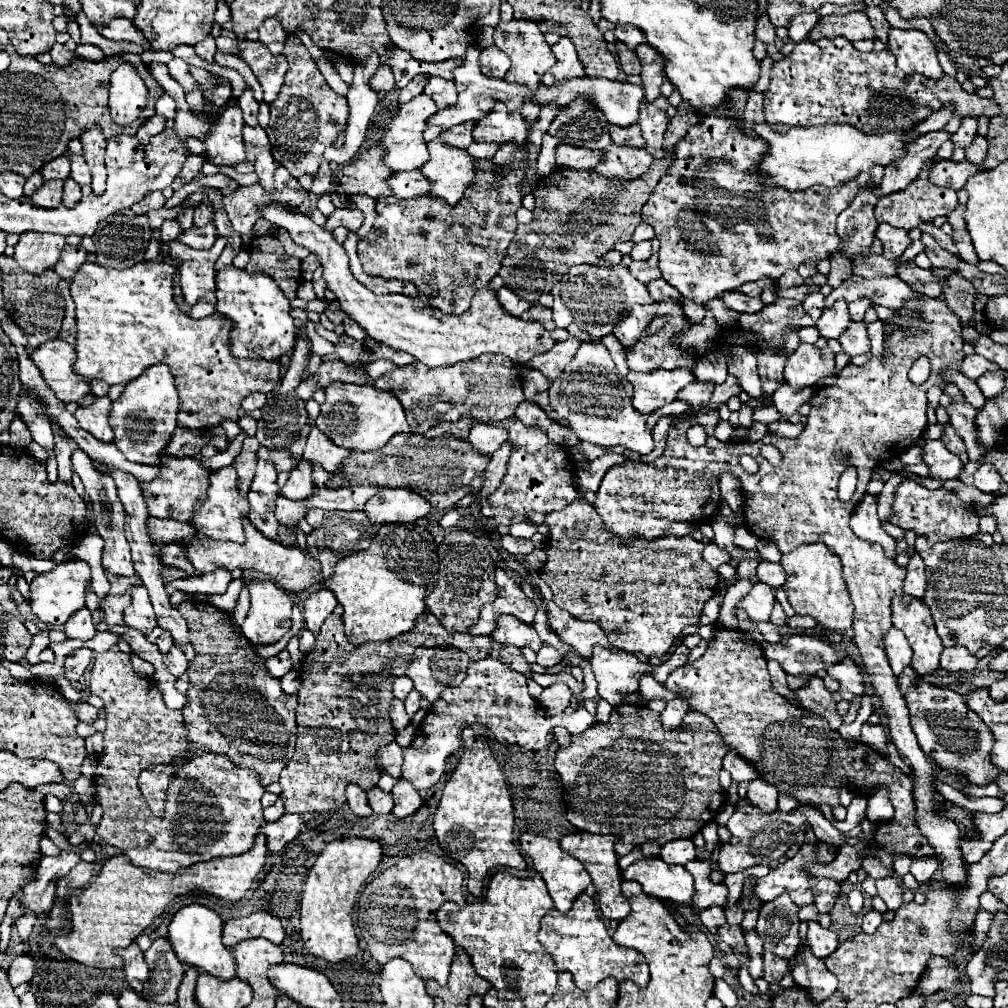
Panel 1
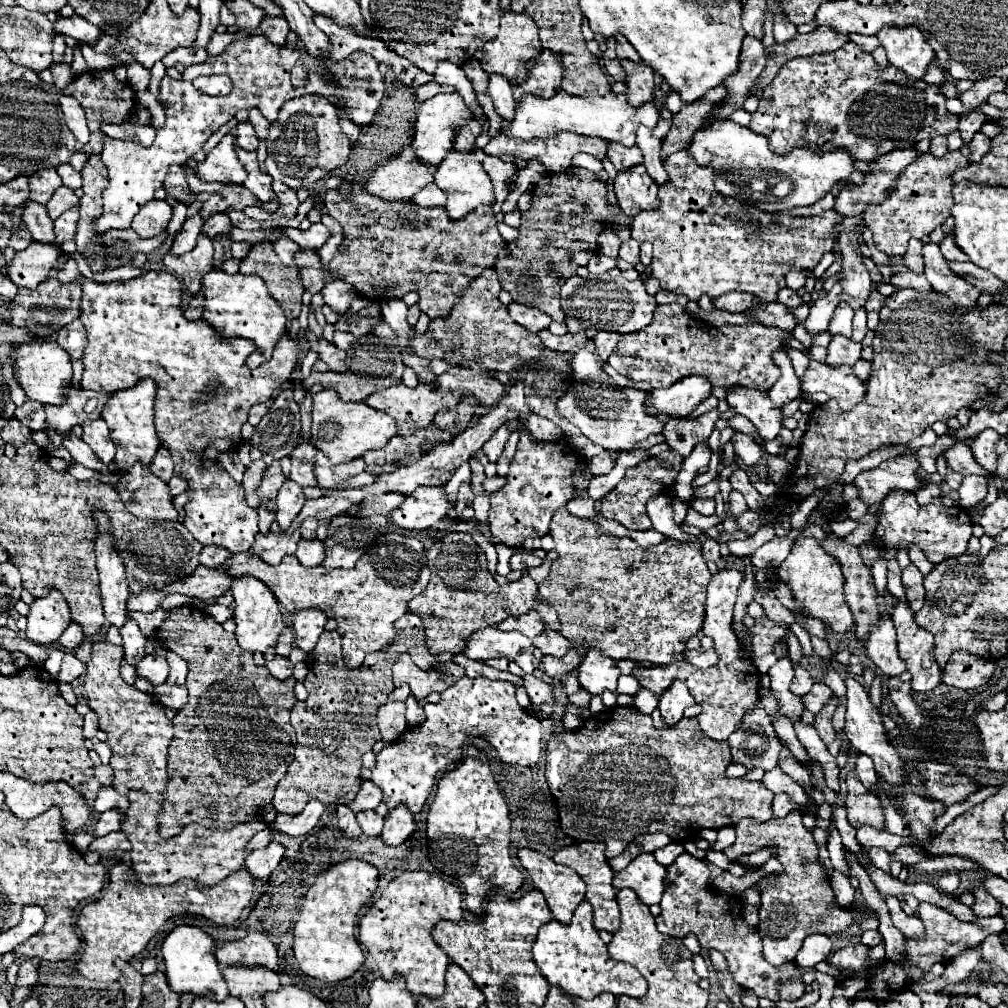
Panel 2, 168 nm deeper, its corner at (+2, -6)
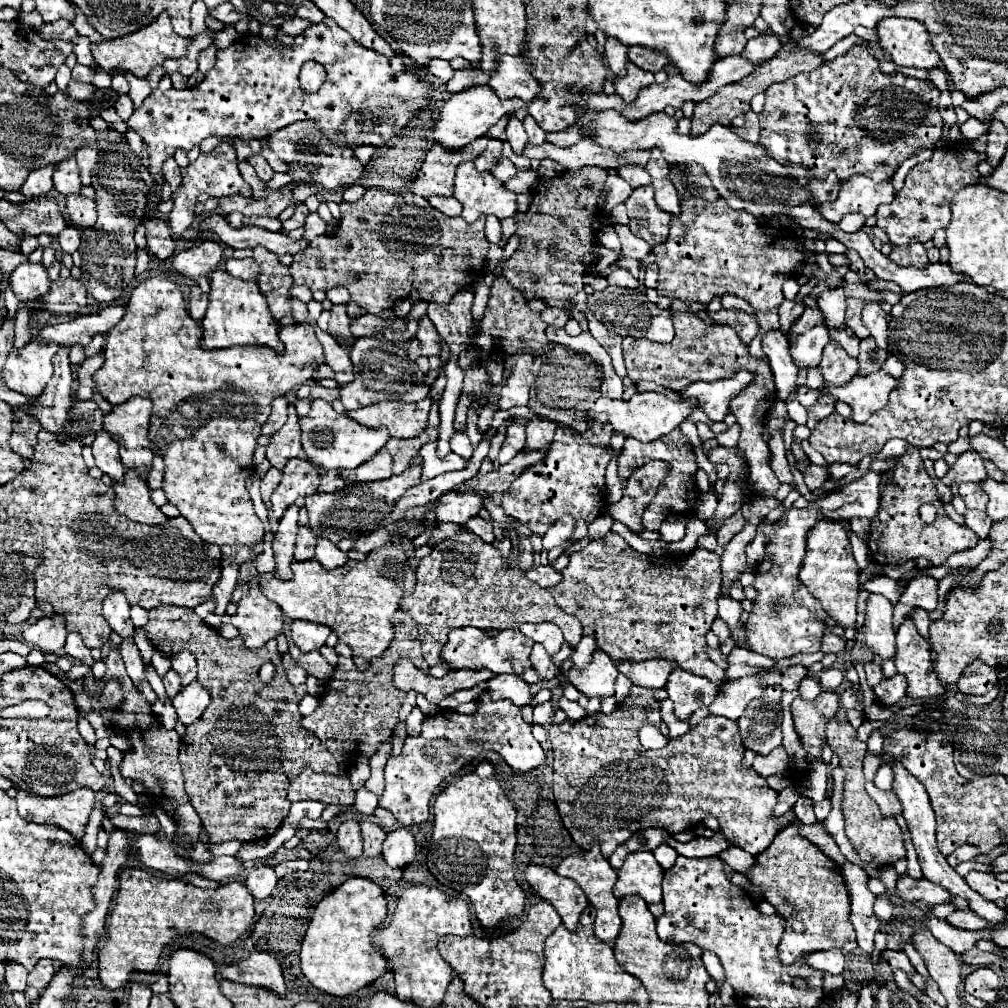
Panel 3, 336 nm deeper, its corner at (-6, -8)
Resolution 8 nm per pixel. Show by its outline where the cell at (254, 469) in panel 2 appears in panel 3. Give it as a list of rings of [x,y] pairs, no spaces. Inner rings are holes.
[[[271,468],[263,478],[261,478],[261,498],[265,502],[265,506],[271,506],[271,494],[275,492],[277,484],[281,482],[281,472],[277,468]]]

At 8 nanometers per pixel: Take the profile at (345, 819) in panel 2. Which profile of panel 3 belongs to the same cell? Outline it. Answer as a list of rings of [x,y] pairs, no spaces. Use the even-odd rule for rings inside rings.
[[[347,820],[337,830],[337,844],[339,850],[345,852],[349,858],[359,858],[363,852],[363,840],[359,836],[359,824],[355,820]]]

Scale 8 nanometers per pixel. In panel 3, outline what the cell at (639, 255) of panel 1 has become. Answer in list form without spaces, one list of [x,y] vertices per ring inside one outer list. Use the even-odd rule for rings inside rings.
[[[613,224],[613,230],[617,232],[619,240],[621,240],[621,254],[627,258],[635,258],[635,260],[643,260],[649,252],[651,246],[645,240],[639,240],[637,236],[633,236],[629,232],[629,226],[623,224]]]

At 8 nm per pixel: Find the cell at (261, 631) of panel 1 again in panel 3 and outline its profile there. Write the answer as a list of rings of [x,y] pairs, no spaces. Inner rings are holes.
[[[249,586],[249,592],[237,604],[237,612],[231,616],[231,624],[239,630],[247,648],[261,648],[267,640],[275,638],[283,628],[283,612],[275,602],[269,602],[259,586]]]

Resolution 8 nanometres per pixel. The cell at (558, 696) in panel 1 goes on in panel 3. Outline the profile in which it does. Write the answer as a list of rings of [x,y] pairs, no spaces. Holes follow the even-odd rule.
[[[497,674],[487,680],[485,692],[491,696],[491,700],[511,700],[517,706],[525,706],[531,702],[529,684],[523,682],[517,674]]]

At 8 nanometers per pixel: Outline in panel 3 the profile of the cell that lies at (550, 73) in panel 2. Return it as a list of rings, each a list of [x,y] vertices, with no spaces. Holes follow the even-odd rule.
[[[497,56],[489,86],[501,100],[521,98],[527,104],[541,90],[541,84],[531,74],[531,64],[523,56]]]

